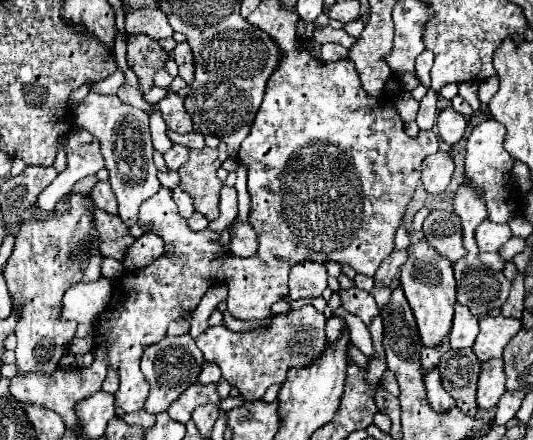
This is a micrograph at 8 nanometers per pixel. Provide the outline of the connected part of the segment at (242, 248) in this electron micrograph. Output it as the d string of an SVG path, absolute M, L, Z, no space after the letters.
M238 223L232 227L232 231L236 233L230 239L230 251L238 257L252 257L258 251L258 237L254 233L254 229L248 223Z

